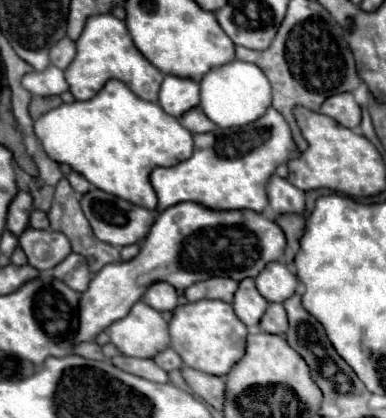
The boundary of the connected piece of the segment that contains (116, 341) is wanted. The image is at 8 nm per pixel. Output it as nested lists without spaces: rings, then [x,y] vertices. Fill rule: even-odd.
[[[136,302],[130,314],[118,322],[112,322],[106,332],[110,342],[124,356],[132,358],[154,358],[170,344],[168,322],[160,312],[144,302]]]

